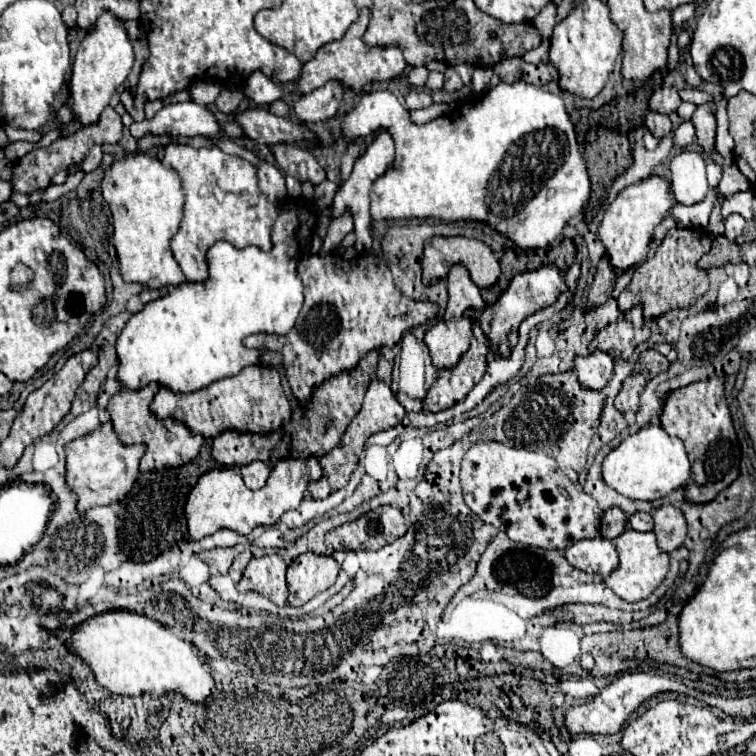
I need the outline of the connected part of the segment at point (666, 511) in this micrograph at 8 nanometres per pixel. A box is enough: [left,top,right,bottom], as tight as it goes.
[653,504,687,552]

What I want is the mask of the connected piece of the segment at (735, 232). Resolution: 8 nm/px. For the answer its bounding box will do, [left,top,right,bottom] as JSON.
[725,214,745,240]

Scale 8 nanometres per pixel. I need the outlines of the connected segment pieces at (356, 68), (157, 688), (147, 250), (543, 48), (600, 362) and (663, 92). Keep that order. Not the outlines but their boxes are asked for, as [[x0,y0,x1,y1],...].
[[297,10,405,94],[71,610,215,704],[101,154,185,288],[523,38,549,64],[575,352,613,390],[649,88,681,114]]

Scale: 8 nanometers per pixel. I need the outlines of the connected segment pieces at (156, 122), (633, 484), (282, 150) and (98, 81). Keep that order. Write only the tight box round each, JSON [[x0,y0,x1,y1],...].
[[129,102,223,140],[603,424,691,500],[271,144,325,184],[71,12,135,126]]

